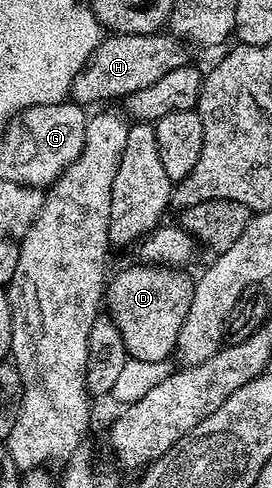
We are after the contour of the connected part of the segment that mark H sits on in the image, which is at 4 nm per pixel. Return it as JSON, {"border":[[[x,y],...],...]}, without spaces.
{"border":[[[170,31],[123,33],[111,38],[111,41],[110,38],[103,40],[74,82],[73,100],[83,107],[90,107],[93,101],[110,101],[113,97],[124,96],[125,93],[126,96],[132,95],[135,90],[164,79],[168,71],[176,71],[188,61],[187,42]]]}

